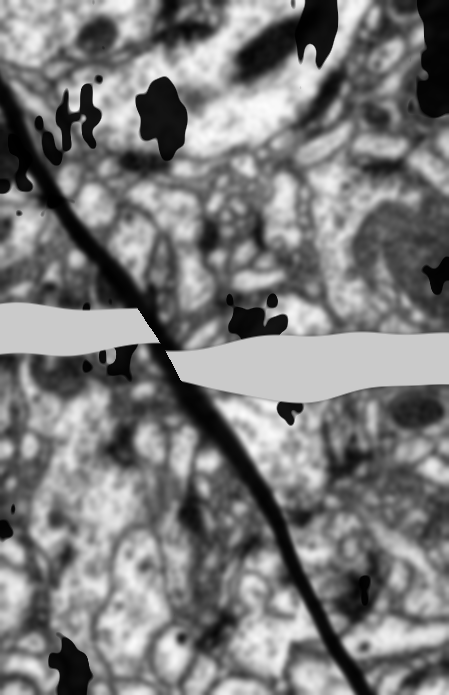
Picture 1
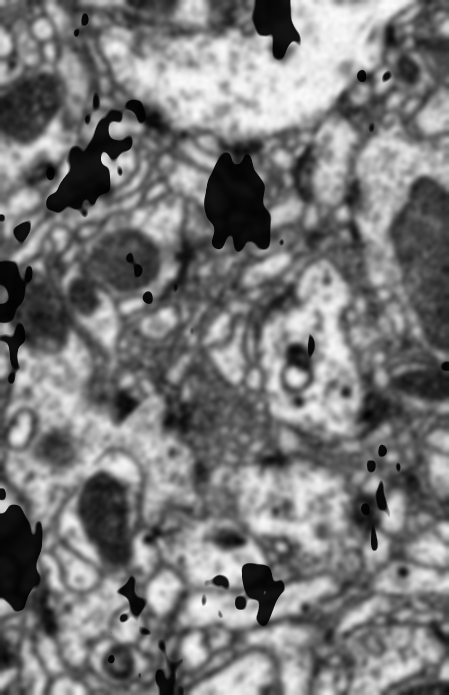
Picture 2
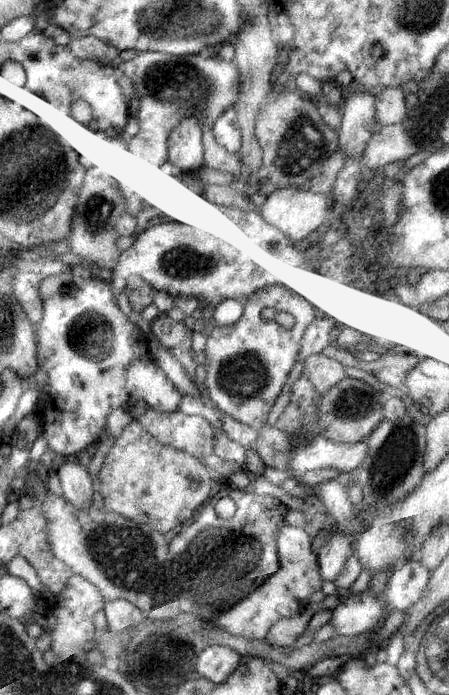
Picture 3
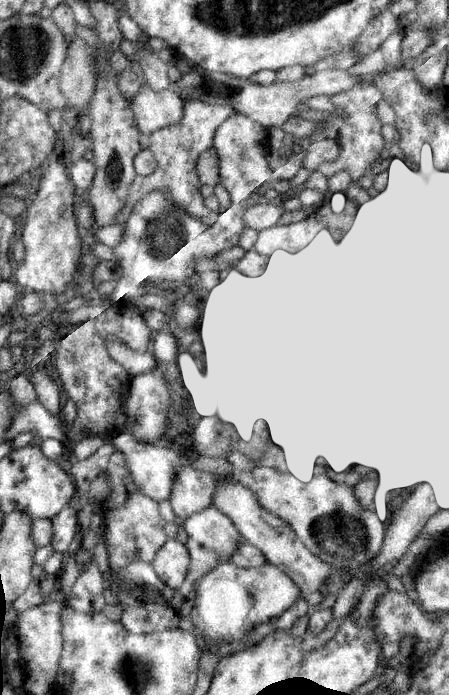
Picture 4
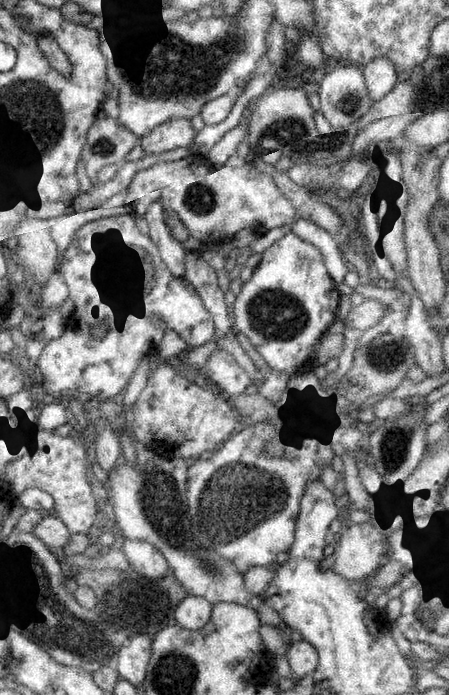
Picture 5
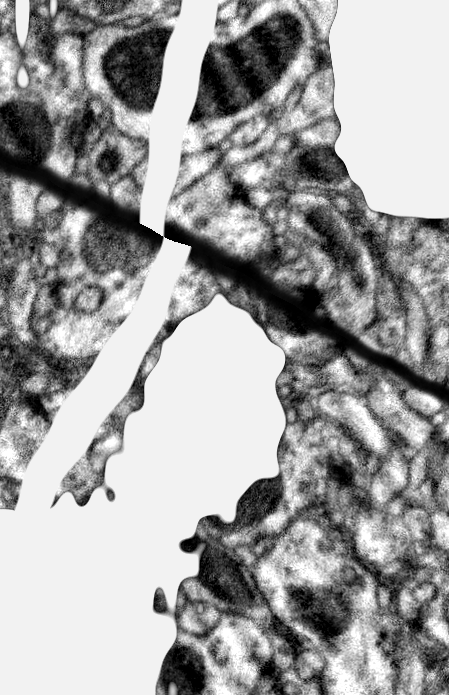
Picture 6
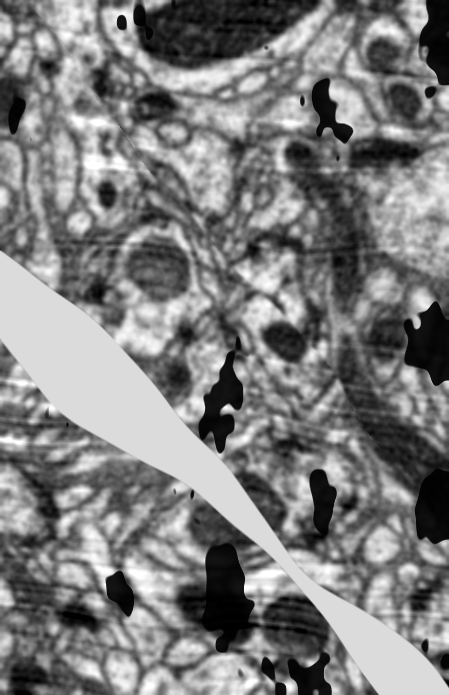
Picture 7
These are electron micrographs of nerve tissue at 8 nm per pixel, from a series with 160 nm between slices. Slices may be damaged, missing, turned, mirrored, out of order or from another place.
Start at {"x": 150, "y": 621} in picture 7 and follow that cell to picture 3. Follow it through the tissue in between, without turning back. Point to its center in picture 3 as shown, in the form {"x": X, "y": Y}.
{"x": 122, "y": 617}

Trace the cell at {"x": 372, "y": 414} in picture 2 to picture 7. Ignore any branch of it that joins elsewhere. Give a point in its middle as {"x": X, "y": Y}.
{"x": 284, "y": 327}

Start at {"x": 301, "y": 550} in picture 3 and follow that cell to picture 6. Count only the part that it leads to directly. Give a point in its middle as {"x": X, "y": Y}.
{"x": 325, "y": 598}

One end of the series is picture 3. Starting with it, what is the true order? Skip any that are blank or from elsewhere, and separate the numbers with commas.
3, 5, 6, 7, 4, 1, 2

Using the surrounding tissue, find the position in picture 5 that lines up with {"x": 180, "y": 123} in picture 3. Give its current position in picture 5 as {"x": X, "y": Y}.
{"x": 163, "y": 99}

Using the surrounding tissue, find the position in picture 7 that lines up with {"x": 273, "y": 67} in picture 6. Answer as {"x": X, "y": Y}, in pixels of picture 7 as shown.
{"x": 275, "y": 16}

